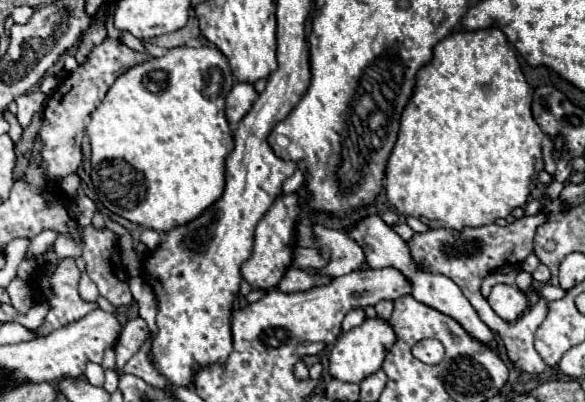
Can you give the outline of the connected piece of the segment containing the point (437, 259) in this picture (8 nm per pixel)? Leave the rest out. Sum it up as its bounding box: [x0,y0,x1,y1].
[407,211,547,319]

